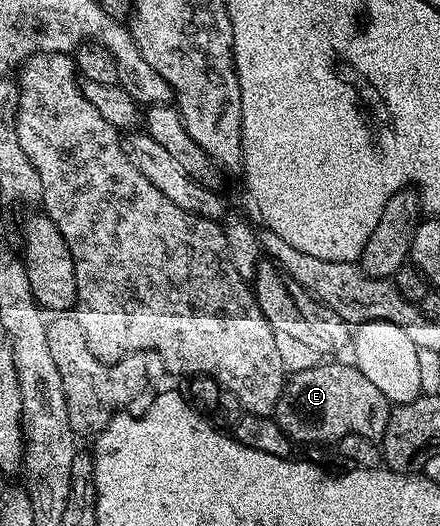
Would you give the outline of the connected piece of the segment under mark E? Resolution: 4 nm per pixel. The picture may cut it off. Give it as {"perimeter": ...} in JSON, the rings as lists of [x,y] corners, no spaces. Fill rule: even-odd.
{"perimeter":[[[315,364],[312,368],[303,368],[286,377],[283,393],[275,407],[273,418],[285,430],[287,437],[296,445],[299,444],[331,444],[334,445],[341,438],[351,434],[361,434],[365,438],[379,442],[385,434],[385,426],[391,417],[392,403],[361,374],[361,370],[354,364]]]}

